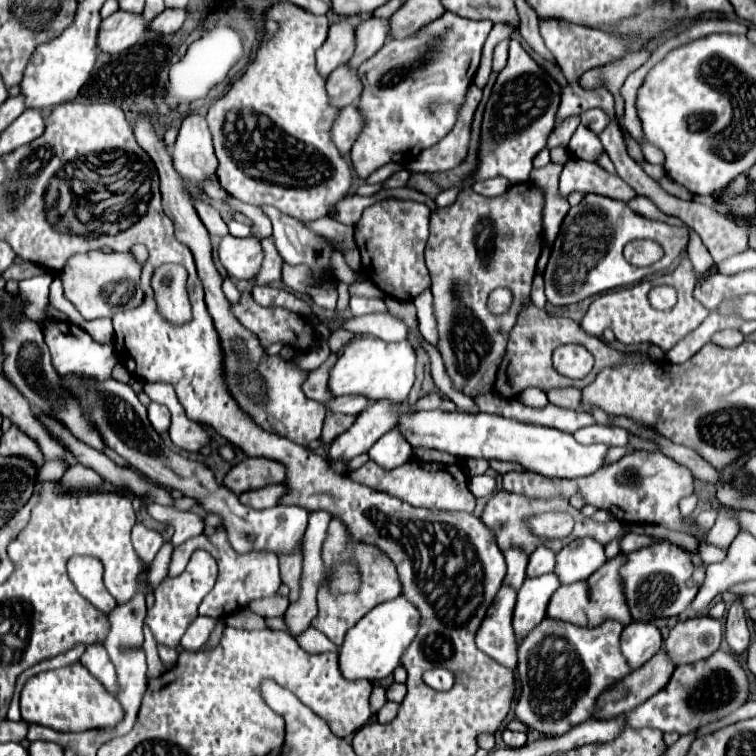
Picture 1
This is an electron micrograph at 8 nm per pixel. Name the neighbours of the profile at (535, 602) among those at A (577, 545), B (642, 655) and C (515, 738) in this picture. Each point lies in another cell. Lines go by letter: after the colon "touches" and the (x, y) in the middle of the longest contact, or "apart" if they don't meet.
A: touches (557, 577)
B: apart
C: apart

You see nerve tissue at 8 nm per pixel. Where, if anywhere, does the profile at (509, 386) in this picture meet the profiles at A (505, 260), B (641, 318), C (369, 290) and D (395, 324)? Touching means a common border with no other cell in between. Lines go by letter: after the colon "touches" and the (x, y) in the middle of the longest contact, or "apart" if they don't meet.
A: touches (507, 345)
B: touches (587, 332)
C: apart
D: apart

